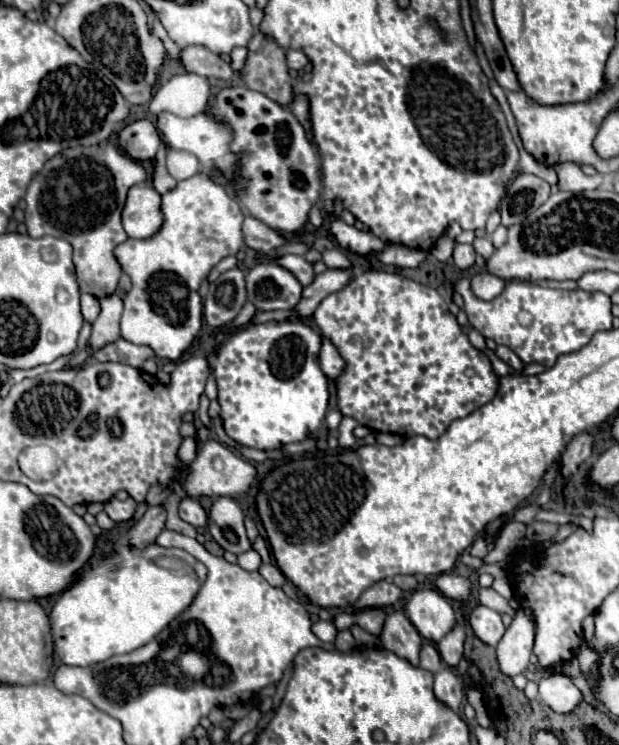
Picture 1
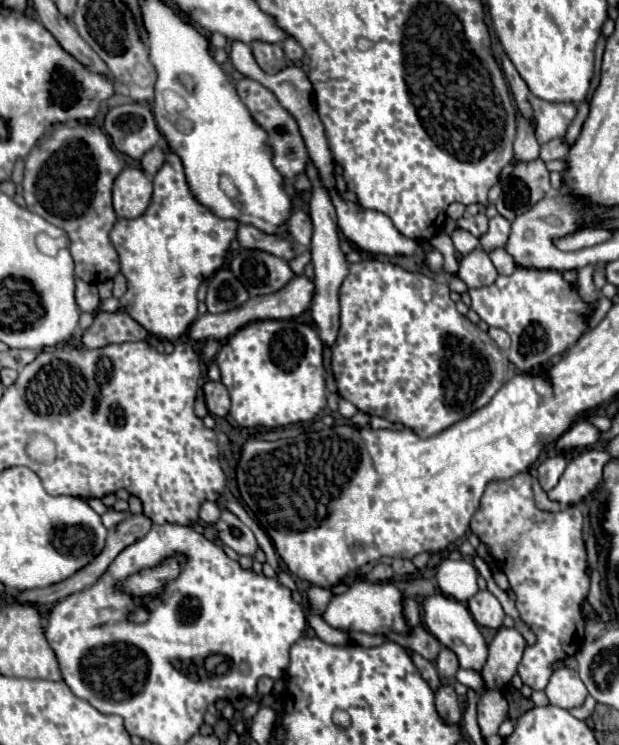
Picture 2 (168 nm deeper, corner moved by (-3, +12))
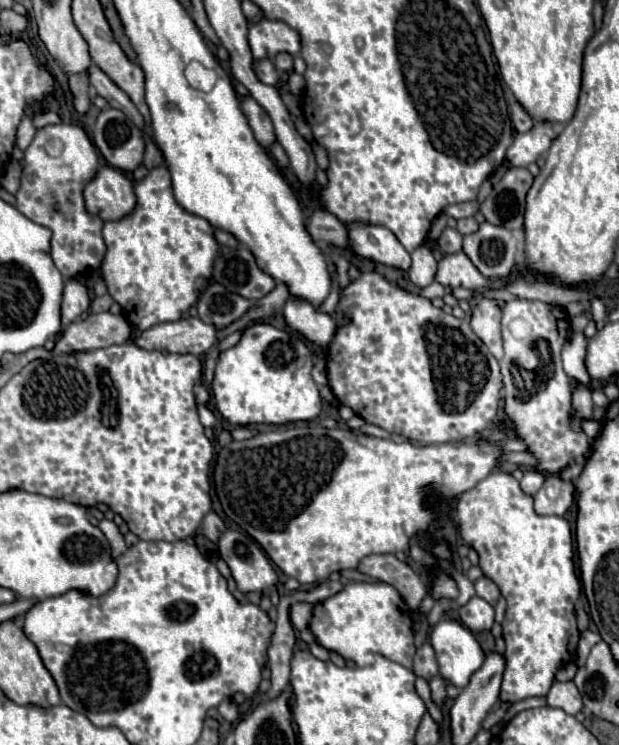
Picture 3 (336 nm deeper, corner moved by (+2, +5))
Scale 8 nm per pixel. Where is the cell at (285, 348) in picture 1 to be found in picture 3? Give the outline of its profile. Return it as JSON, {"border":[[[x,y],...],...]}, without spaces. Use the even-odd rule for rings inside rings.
{"border":[[[253,323],[243,331],[235,347],[219,353],[213,379],[215,405],[231,425],[311,421],[321,413],[323,405],[311,369],[311,351],[301,337],[269,323]]]}

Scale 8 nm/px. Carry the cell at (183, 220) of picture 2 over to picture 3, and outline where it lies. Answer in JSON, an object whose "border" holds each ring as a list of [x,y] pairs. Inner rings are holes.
{"border":[[[165,165],[151,169],[145,179],[137,181],[135,195],[137,195],[137,205],[133,213],[123,217],[121,221],[109,221],[103,227],[107,253],[99,273],[105,279],[111,297],[121,305],[121,313],[129,321],[129,325],[133,329],[147,331],[147,327],[153,327],[157,323],[179,321],[179,317],[187,313],[191,305],[195,305],[199,297],[199,289],[195,287],[195,281],[203,273],[211,273],[211,267],[219,251],[219,243],[213,235],[213,227],[203,217],[187,213],[175,201],[171,175]]]}

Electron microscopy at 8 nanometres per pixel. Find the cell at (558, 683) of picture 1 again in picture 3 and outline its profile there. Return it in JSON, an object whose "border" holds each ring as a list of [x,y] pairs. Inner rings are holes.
{"border":[[[555,681],[545,699],[547,699],[549,707],[559,707],[569,715],[577,715],[583,709],[581,695],[579,695],[575,683],[571,683],[571,681],[567,681],[567,683]]]}

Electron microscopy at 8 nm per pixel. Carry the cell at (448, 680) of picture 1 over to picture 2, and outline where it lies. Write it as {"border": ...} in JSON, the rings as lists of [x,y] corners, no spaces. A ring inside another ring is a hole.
{"border":[[[440,686],[436,692],[436,712],[446,724],[458,724],[462,718],[462,710],[456,700],[456,692],[452,686]]]}

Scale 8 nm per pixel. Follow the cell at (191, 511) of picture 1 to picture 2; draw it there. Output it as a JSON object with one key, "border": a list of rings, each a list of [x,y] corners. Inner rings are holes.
{"border":[[[204,502],[200,508],[200,520],[206,524],[216,524],[216,520],[220,518],[220,508],[216,502]]]}

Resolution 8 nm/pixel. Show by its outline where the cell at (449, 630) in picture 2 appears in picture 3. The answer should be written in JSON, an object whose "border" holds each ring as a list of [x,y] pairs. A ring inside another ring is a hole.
{"border":[[[443,617],[437,625],[433,625],[431,645],[435,649],[441,677],[455,687],[465,687],[471,675],[485,661],[473,633],[451,617]]]}

